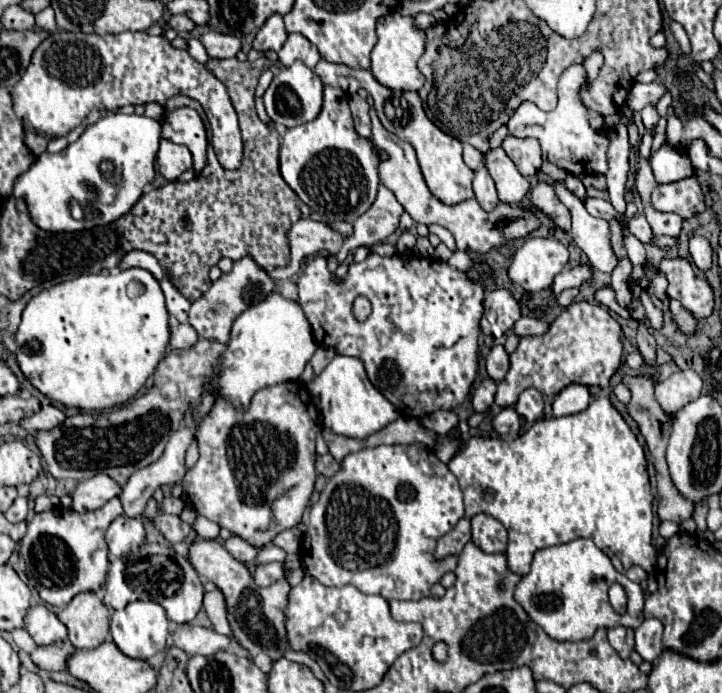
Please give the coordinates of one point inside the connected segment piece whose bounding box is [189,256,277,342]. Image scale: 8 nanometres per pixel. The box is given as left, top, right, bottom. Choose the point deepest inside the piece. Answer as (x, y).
(212, 315)

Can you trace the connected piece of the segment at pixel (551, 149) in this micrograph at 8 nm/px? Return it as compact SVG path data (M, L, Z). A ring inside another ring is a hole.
M581 64L569 66L565 72L565 80L559 80L559 106L551 112L539 110L533 102L523 102L507 122L509 134L517 138L537 138L543 150L543 158L557 164L559 168L571 174L605 174L607 172L607 146L611 142L611 134L595 132L587 122L587 108L581 102L581 86L585 84L585 68Z

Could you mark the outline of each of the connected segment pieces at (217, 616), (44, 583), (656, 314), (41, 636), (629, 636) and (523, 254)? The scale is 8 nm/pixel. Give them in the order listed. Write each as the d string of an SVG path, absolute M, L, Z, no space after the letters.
M215 588L213 592L207 592L205 594L205 600L203 600L203 606L205 606L205 612L209 616L209 620L213 622L213 628L215 632L219 634L225 634L229 636L231 640L235 640L233 632L231 632L231 626L229 626L229 620L227 620L227 610L225 610L225 596L219 588Z
M119 498L109 500L103 508L93 512L73 512L57 508L39 512L31 518L25 536L19 542L19 556L27 566L27 582L51 606L67 606L79 592L101 590L107 574L107 544L105 528L123 514Z
M643 290L643 306L645 306L645 312L647 312L647 318L649 318L649 322L651 322L651 326L653 328L661 328L661 320L663 320L663 312L661 310L657 310L655 306L653 306L653 302L651 302L651 296L647 294L646 290Z
M35 604L27 610L25 630L31 634L31 638L39 646L53 644L53 642L67 638L67 628L59 622L59 618L45 604Z
M611 628L607 630L609 634L609 644L617 650L617 654L621 658L629 658L629 654L633 652L633 646L635 646L635 640L633 640L633 630L631 628Z
M525 238L511 258L509 278L525 292L547 290L553 276L567 266L567 260L569 252L559 240Z

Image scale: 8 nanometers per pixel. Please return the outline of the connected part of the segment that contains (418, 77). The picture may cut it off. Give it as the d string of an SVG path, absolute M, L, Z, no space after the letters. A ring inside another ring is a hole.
M391 12L377 20L377 38L371 50L371 74L375 80L391 90L419 90L425 82L423 74L417 70L417 60L425 50L425 32L413 26L413 18Z

